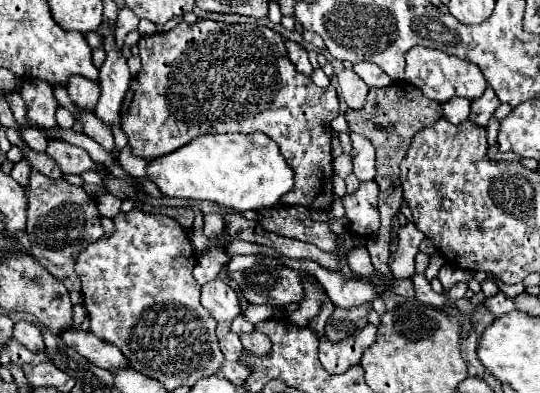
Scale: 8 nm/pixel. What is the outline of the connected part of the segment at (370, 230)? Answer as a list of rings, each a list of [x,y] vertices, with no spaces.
[[[374,181],[360,183],[354,195],[342,197],[346,217],[350,219],[350,229],[362,237],[370,237],[380,227],[378,217],[378,185]]]

